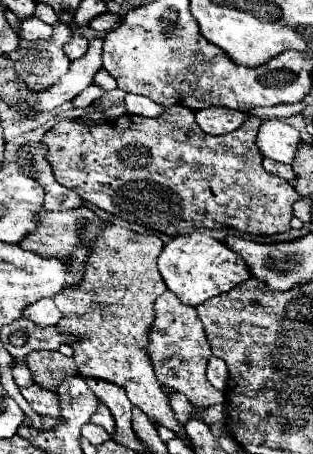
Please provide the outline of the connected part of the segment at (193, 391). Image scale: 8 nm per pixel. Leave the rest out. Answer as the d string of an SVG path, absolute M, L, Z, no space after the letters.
M169 290L155 300L155 324L149 334L147 350L153 358L153 368L159 384L185 394L199 408L225 402L225 394L213 388L205 376L205 364L211 356L211 348L197 310L181 304Z

